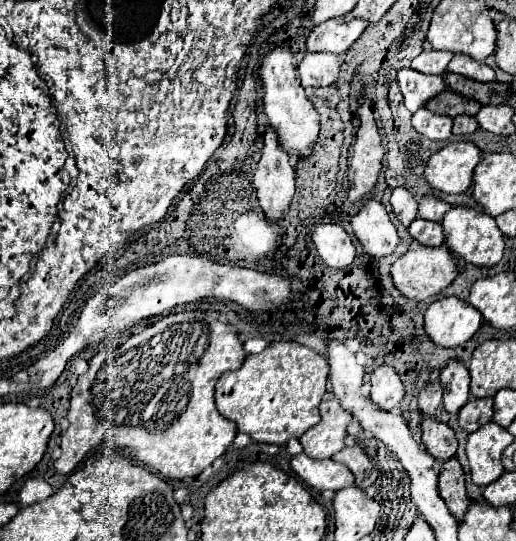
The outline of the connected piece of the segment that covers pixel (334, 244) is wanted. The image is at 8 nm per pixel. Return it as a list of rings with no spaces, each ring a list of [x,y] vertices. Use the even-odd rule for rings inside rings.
[[[321,224],[311,236],[319,256],[331,268],[347,268],[355,260],[355,246],[351,236],[337,224]]]

